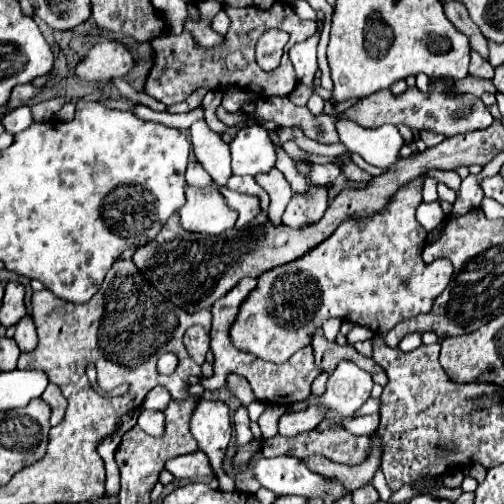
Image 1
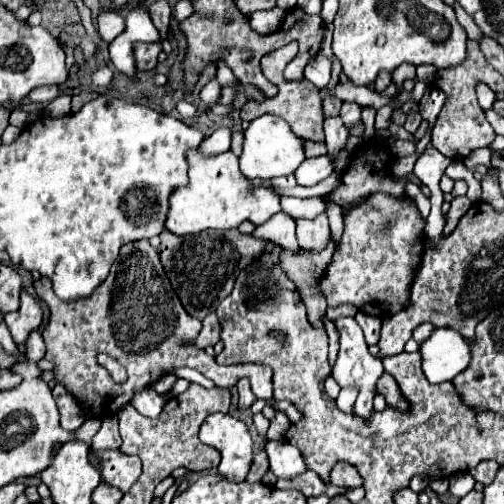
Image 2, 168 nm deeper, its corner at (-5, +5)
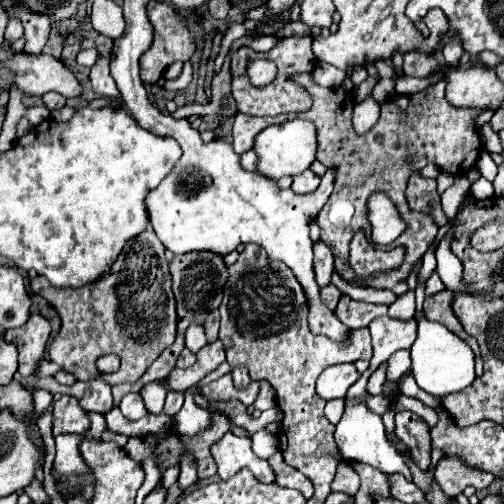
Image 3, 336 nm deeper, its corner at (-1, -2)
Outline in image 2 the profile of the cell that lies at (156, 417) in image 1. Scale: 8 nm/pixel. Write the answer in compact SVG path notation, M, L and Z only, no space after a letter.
M149 387L149 389L141 391L141 393L137 393L137 395L133 397L131 405L133 405L141 415L155 419L155 417L161 413L165 401L161 399L161 395L159 395L153 387Z

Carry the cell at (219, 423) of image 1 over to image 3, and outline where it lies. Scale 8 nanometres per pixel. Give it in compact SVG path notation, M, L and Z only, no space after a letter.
M227 432L215 446L213 446L213 458L219 468L221 480L229 480L235 476L241 468L249 468L257 480L261 482L275 482L275 472L269 466L267 460L261 460L251 450L251 438L247 436L235 436Z

